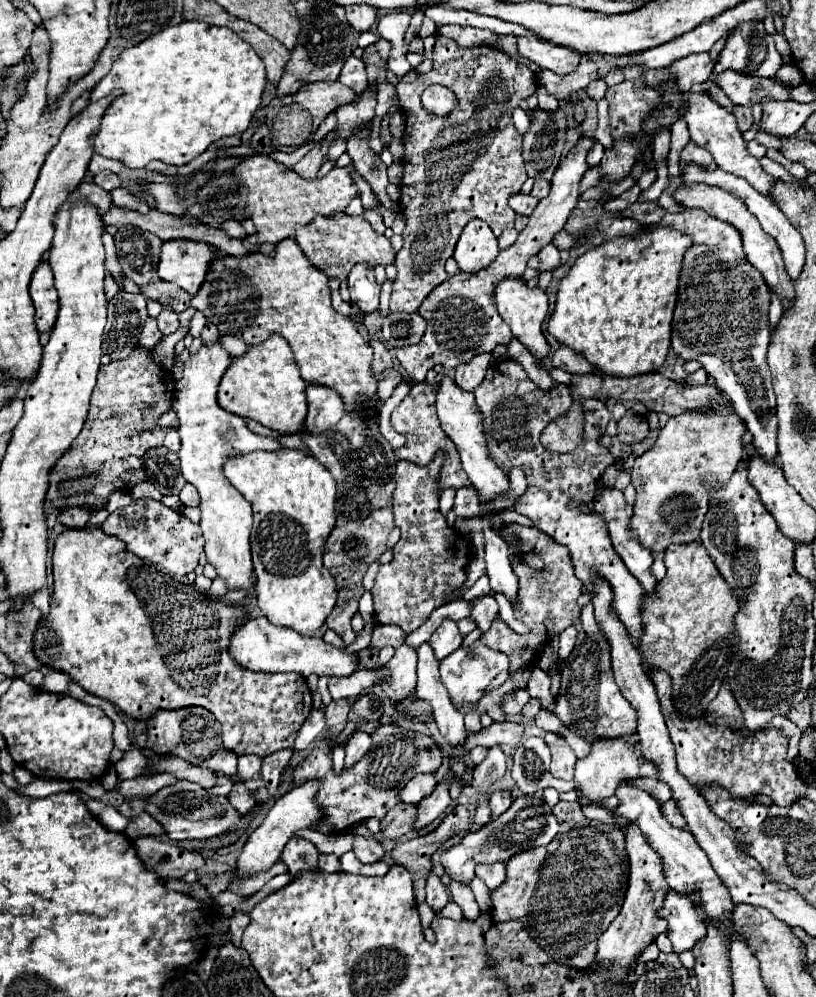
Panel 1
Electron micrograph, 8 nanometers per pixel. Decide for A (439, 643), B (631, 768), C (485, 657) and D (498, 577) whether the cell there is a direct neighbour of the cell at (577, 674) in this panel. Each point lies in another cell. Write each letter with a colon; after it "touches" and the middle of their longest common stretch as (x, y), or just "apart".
A: apart
B: touches (615, 738)
C: apart
D: apart

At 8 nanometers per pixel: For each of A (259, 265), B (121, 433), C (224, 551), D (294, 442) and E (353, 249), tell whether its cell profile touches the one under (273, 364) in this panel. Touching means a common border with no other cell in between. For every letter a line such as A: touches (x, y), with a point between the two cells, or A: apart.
A: touches (289, 348)
B: apart
C: touches (217, 391)
D: touches (287, 433)
E: apart

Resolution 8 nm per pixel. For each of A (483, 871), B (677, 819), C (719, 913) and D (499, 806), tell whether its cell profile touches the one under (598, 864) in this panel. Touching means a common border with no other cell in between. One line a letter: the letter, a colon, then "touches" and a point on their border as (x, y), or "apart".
A: touches (504, 878)
B: apart
C: touches (625, 819)
D: apart

